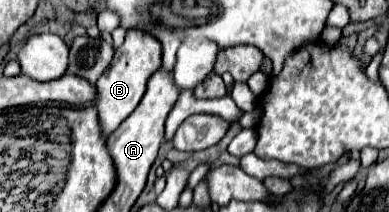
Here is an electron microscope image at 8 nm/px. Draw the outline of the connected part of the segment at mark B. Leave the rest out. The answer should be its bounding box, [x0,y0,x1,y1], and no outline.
[95,29,161,137]

